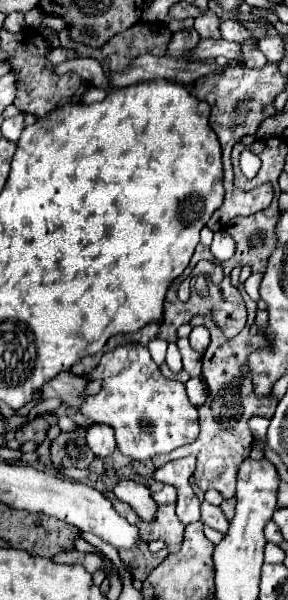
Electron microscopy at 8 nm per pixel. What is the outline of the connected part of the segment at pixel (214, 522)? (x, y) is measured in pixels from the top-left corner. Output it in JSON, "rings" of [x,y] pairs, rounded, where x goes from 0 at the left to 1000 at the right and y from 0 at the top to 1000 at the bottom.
{"rings":[[[705,837],[705,840],[698,840],[698,870],[705,870],[712,877],[740,880],[740,883],[774,887],[774,890],[781,890],[788,880],[795,880],[795,870],[788,870],[788,863],[774,860],[767,847],[760,847],[760,843],[740,843],[740,840],[726,840],[726,837]]]}

